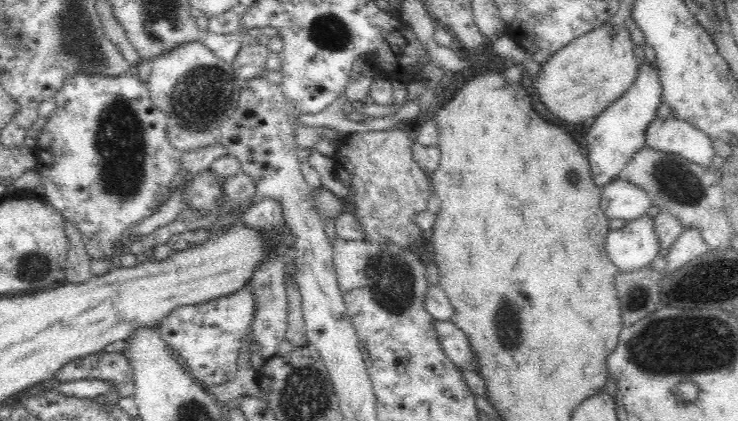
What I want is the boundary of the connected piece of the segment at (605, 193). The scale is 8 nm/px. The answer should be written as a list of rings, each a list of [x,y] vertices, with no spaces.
[[[616,178],[602,187],[599,207],[608,219],[636,220],[651,205],[648,193],[627,180]]]

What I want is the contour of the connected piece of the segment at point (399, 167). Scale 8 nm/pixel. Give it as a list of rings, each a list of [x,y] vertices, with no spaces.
[[[394,126],[389,130],[372,130],[346,135],[339,139],[336,150],[330,156],[335,176],[340,182],[346,182],[351,186],[349,211],[364,228],[366,238],[363,242],[394,243],[398,247],[408,249],[414,244],[421,243],[428,236],[414,223],[414,214],[427,208],[428,199],[432,196],[431,175],[424,172],[412,157],[412,142],[406,132]]]

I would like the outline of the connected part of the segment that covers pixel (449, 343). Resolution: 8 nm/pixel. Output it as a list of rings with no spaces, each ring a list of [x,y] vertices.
[[[436,321],[435,329],[439,336],[440,346],[448,360],[456,367],[468,371],[478,372],[478,363],[475,354],[471,351],[465,332],[450,321]]]

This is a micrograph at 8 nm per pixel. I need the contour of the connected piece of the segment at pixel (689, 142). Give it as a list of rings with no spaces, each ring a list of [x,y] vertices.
[[[670,115],[666,119],[654,118],[647,128],[645,144],[662,152],[680,155],[682,158],[708,168],[715,152],[712,139],[687,120]]]

